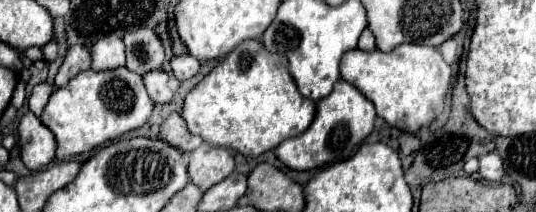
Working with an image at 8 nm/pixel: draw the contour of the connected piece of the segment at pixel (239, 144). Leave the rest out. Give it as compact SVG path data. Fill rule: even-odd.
M257 39L243 41L209 75L205 75L195 89L187 93L181 111L181 117L187 121L187 127L193 135L199 135L211 147L227 147L243 153L245 157L259 157L261 153L275 149L281 141L301 135L311 125L313 115L315 103L297 91L287 67L287 59L283 55L269 53Z

